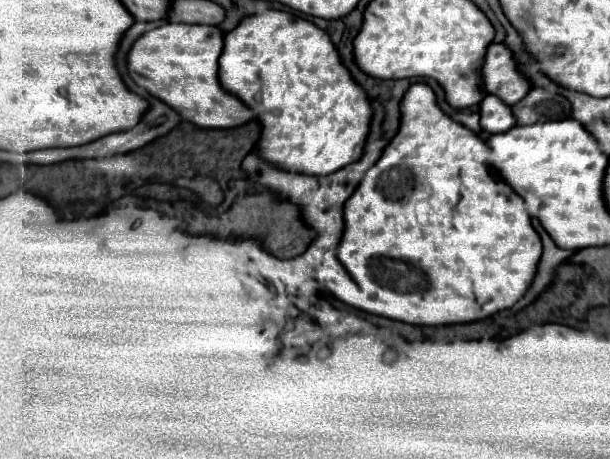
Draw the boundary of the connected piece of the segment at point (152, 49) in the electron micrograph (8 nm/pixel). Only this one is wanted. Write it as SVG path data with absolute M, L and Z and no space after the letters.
M164 23L134 43L128 55L128 71L140 87L176 109L186 121L208 129L238 127L256 119L256 113L220 85L218 57L222 47L224 33L220 27Z

